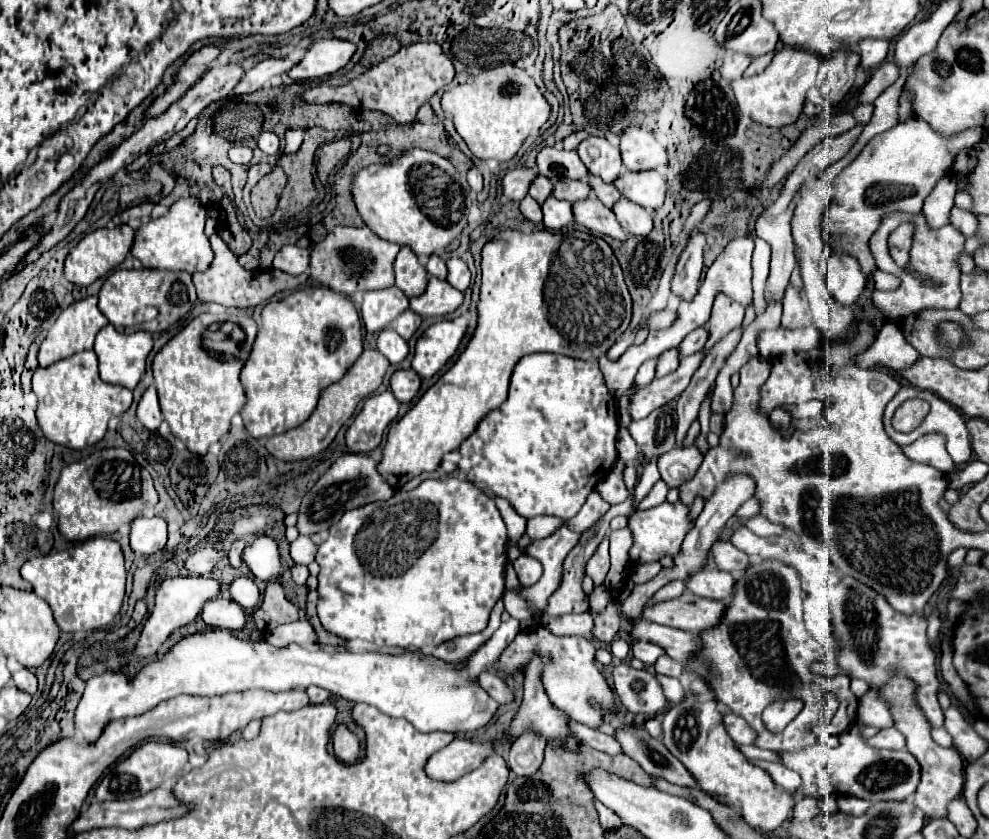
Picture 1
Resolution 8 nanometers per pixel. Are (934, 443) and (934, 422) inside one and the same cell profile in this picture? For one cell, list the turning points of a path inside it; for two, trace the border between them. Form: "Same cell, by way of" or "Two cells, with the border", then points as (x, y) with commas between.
Two cells, with the border (902, 447), (908, 447), (930, 432), (939, 432), (947, 438), (947, 451), (949, 451), (954, 464), (958, 466)

